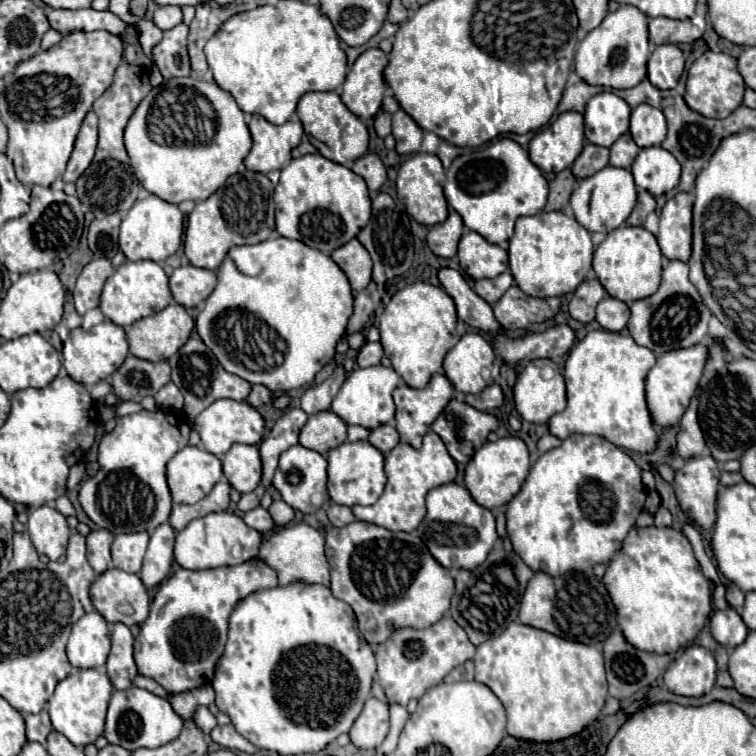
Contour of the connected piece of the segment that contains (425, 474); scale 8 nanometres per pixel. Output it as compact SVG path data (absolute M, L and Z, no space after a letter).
M428 431L424 437L424 443L420 449L414 449L406 443L398 443L384 461L384 473L386 473L386 487L382 497L370 505L370 507L352 507L356 519L366 521L366 523L374 523L380 525L388 531L414 531L418 527L418 523L424 519L426 515L426 505L424 505L424 497L430 489L450 483L456 477L456 463L454 459L448 455L448 449L444 447L442 439L434 433Z

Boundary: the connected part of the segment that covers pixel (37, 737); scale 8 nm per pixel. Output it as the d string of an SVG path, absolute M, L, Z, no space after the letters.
M42 709L36 715L26 715L24 721L26 721L26 737L28 737L28 741L38 741L38 743L46 745L46 737L52 731L52 723L50 723L48 713Z

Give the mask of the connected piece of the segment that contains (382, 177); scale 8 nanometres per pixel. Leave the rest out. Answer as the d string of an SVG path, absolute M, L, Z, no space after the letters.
M368 153L368 155L360 157L360 159L356 159L356 161L350 165L350 169L368 183L368 189L370 189L372 193L380 191L380 187L382 187L384 181L386 181L386 169L384 169L384 165L382 165L382 161L380 161L378 155Z

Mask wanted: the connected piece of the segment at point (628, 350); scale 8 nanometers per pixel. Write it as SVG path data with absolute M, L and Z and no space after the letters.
M604 329L590 331L572 347L566 359L564 381L568 403L564 411L556 413L548 421L550 433L560 439L574 433L588 433L604 437L610 443L630 451L654 451L658 437L644 397L644 379L654 363L654 353L636 345L630 335L610 333Z

